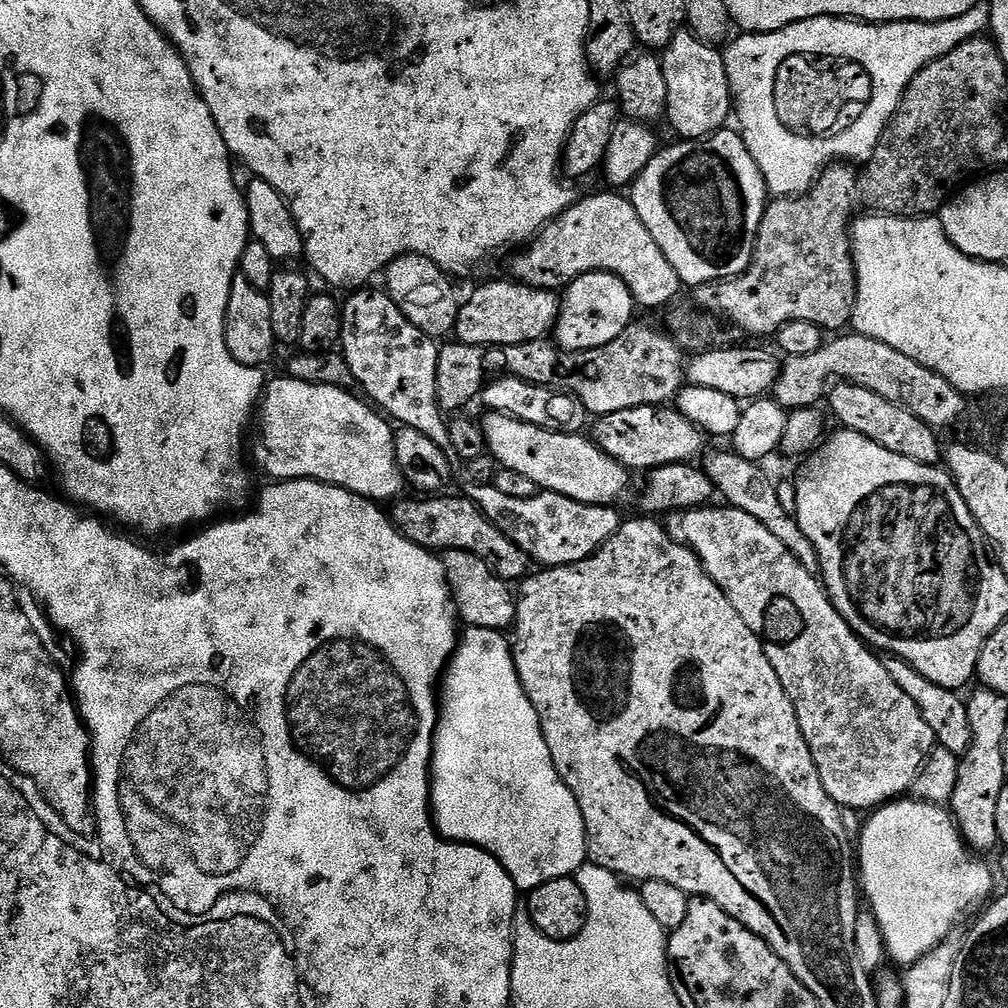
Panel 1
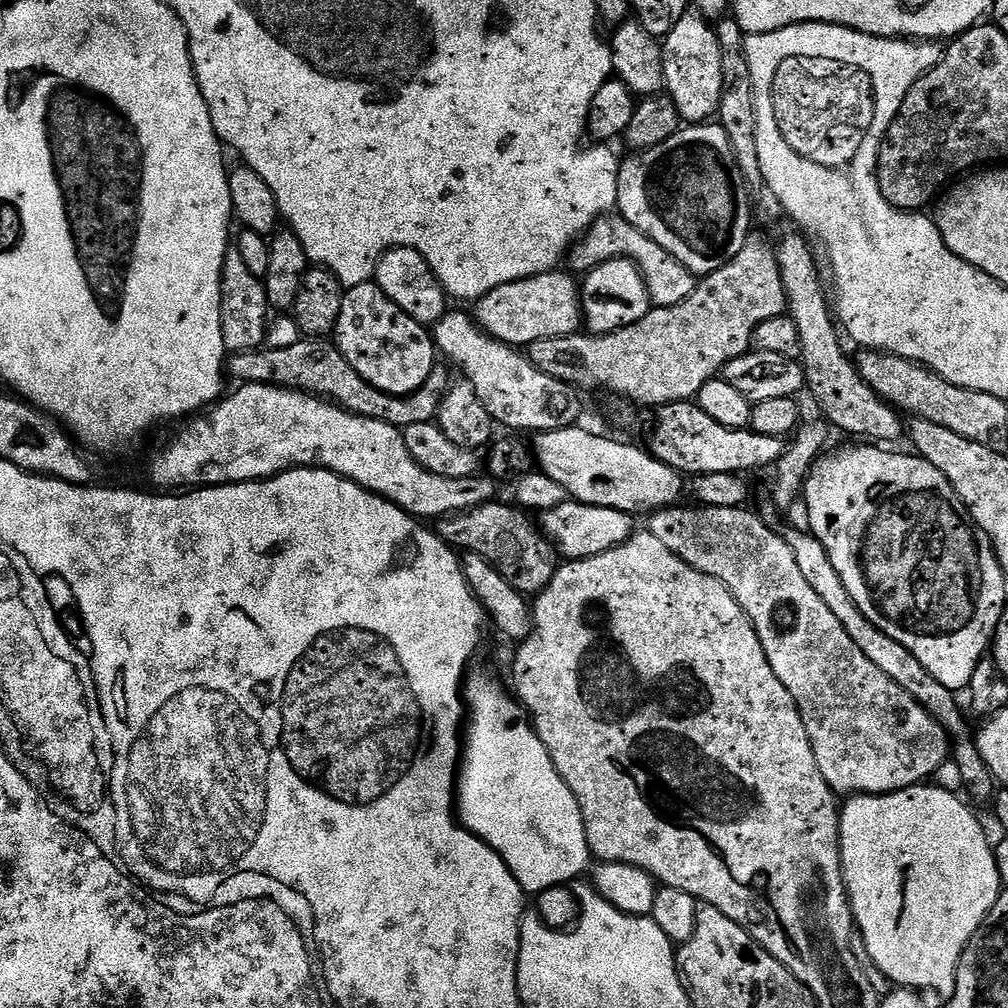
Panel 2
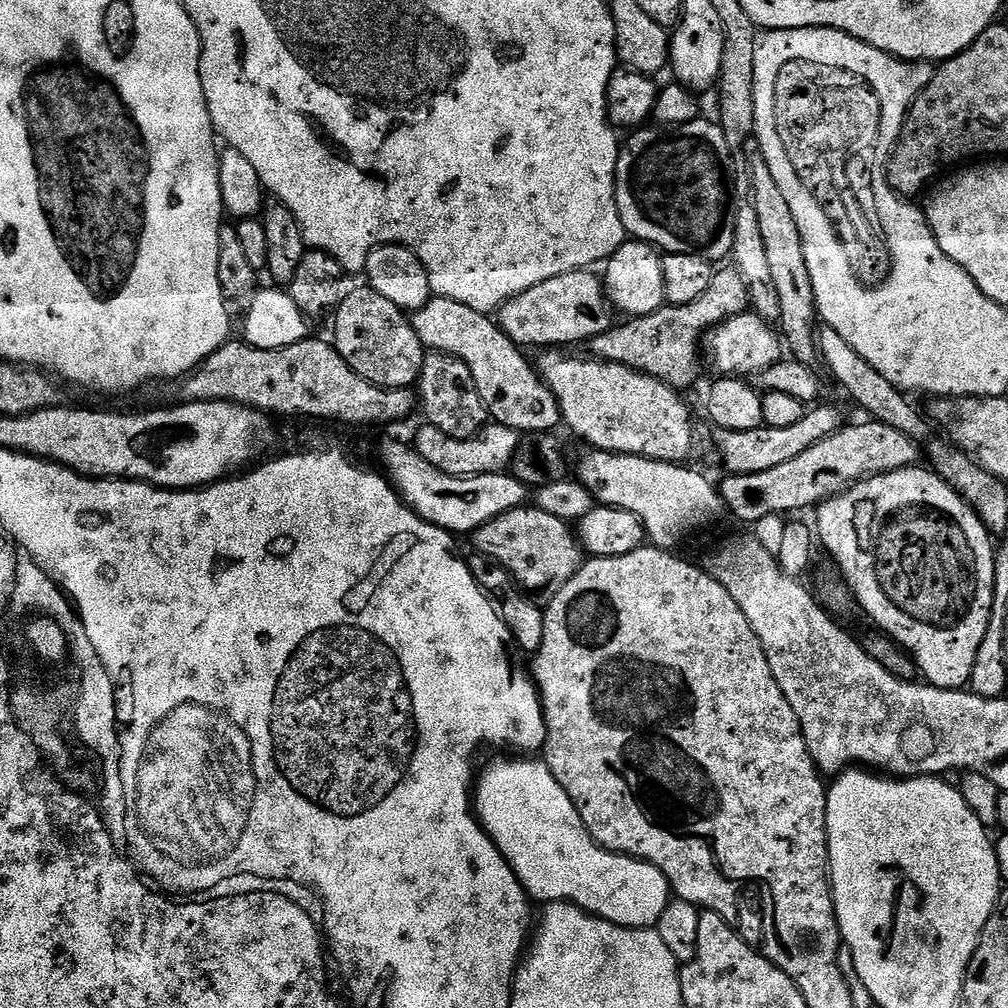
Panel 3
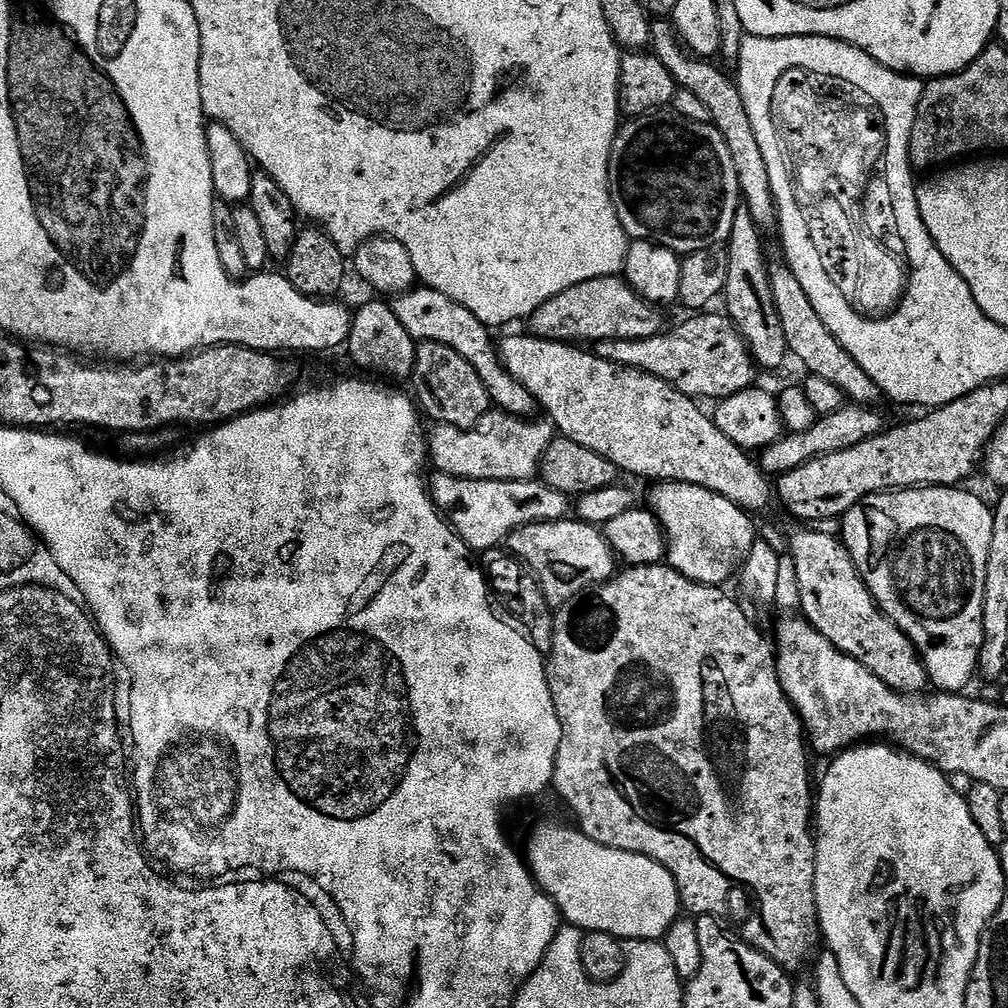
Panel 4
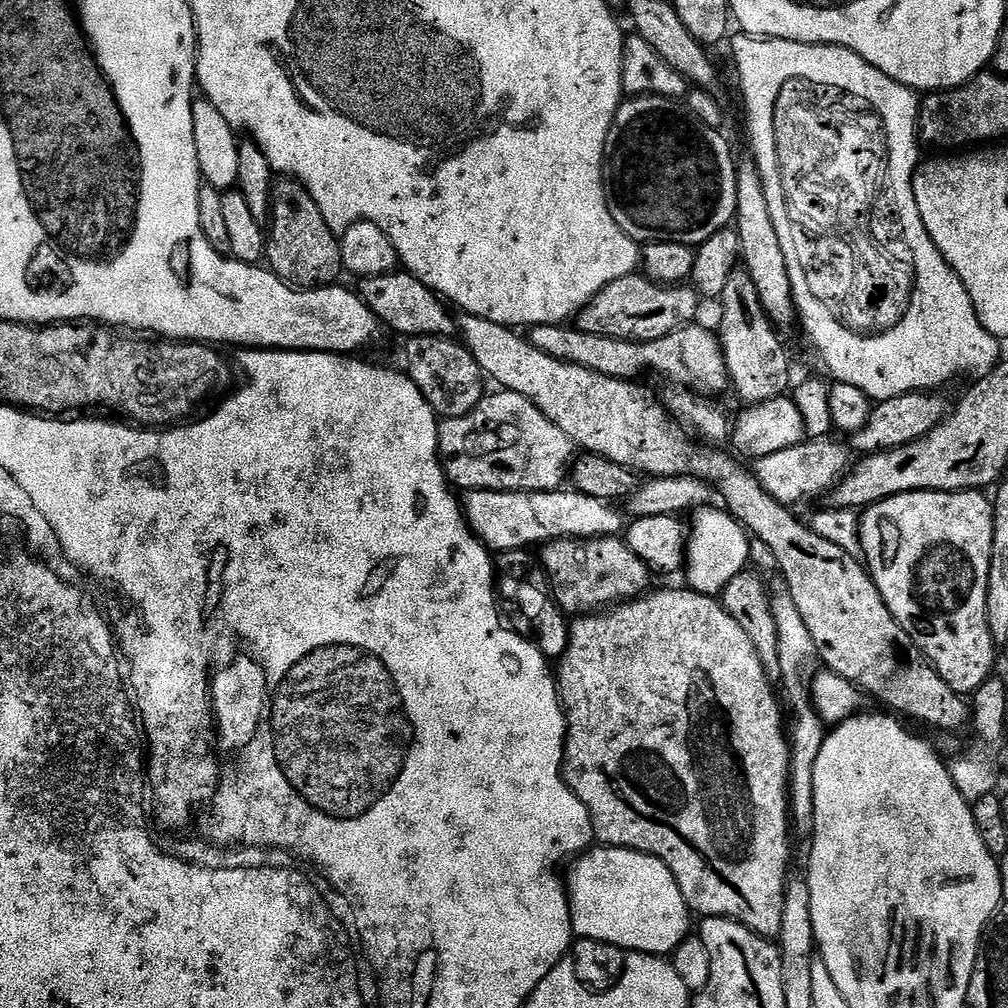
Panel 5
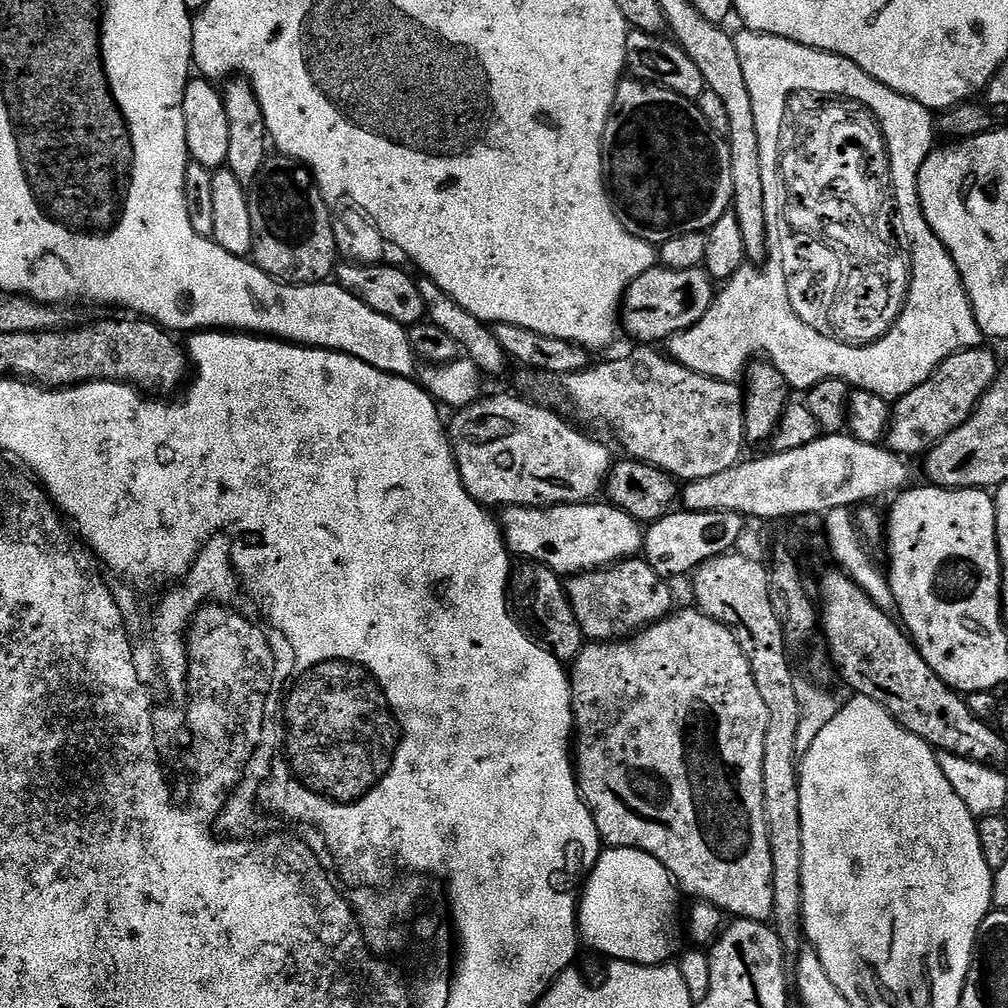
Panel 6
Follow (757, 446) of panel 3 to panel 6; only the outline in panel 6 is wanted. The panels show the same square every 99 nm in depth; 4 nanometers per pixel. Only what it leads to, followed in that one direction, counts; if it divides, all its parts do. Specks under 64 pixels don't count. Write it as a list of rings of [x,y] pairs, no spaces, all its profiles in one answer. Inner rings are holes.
[[[987,346],[966,348],[946,358],[922,386],[914,386],[910,394],[900,397],[890,408],[886,447],[901,458],[923,457],[938,446],[952,431],[972,416],[978,402],[996,380],[998,363]]]

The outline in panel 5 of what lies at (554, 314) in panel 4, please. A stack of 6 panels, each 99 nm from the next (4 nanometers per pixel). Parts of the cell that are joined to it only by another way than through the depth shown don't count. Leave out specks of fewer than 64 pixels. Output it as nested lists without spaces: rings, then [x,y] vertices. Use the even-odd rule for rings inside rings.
[[[633,274],[606,285],[576,313],[574,324],[586,334],[602,334],[619,340],[666,338],[666,334],[684,328],[697,319],[696,311],[700,303],[700,293],[687,283],[658,284],[643,274]]]

